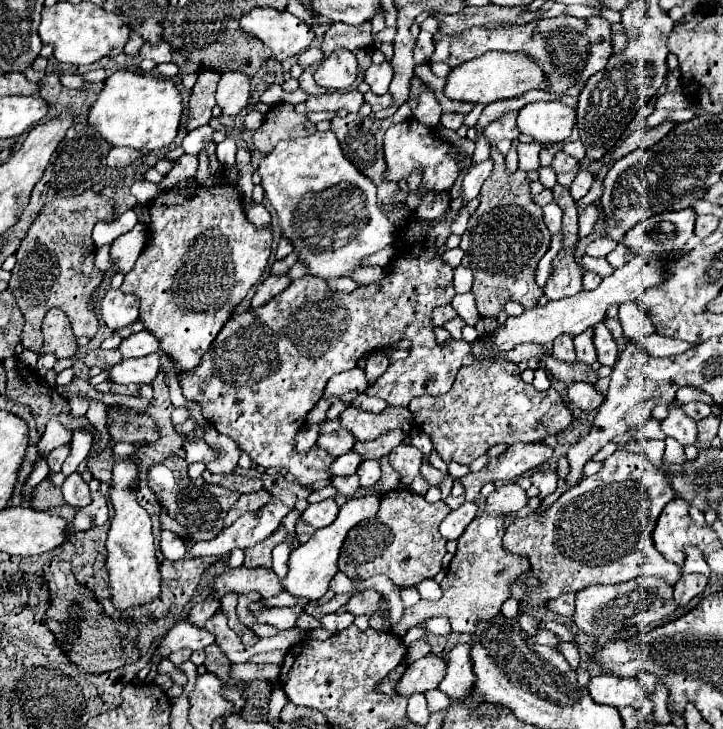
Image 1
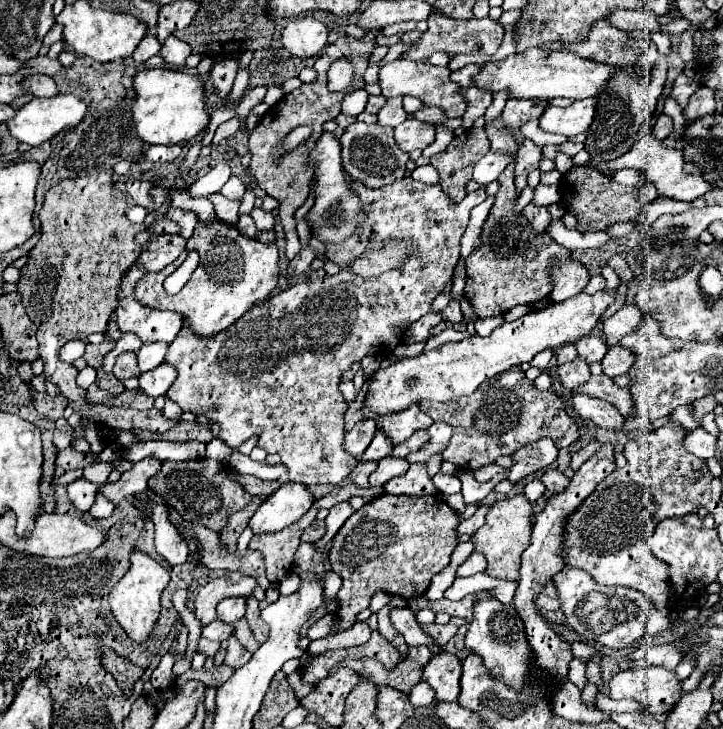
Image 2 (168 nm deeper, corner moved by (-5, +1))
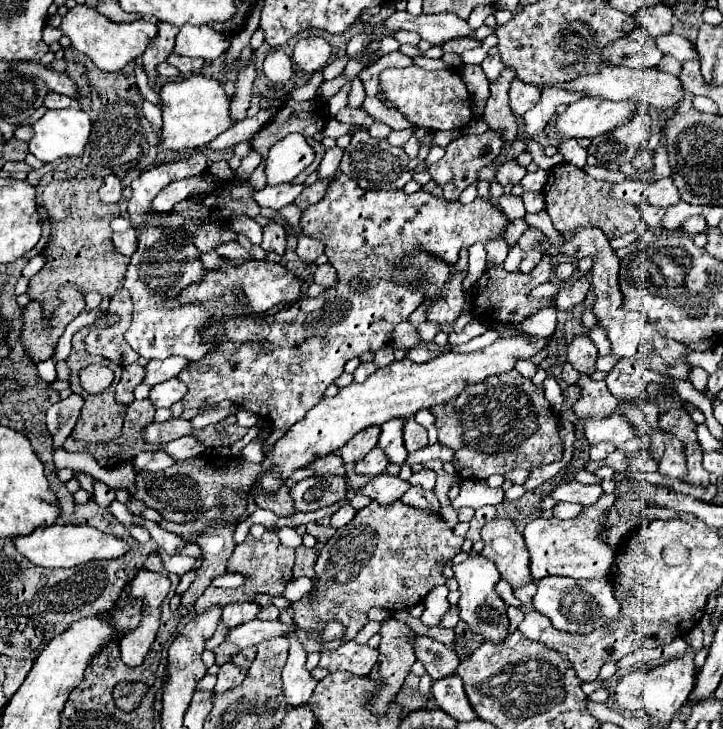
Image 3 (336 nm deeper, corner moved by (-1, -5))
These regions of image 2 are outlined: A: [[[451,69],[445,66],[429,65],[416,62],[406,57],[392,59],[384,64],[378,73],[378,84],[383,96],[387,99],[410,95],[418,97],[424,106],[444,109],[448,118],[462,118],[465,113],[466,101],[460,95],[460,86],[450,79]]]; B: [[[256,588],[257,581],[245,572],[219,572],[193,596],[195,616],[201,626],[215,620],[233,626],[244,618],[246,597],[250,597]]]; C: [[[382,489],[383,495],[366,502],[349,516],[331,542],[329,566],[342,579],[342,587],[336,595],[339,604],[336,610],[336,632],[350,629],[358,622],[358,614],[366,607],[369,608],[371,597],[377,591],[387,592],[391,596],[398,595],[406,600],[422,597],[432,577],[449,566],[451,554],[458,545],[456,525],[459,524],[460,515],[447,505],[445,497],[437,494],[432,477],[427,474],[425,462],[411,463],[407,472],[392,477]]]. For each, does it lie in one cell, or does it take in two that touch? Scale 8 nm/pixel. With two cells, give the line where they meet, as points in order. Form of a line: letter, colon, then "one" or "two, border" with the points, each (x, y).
A: one
B: two, border (245, 597), (233, 596), (223, 598), (215, 607), (216, 619)
C: two, border (384, 493), (401, 493), (414, 496), (436, 493)

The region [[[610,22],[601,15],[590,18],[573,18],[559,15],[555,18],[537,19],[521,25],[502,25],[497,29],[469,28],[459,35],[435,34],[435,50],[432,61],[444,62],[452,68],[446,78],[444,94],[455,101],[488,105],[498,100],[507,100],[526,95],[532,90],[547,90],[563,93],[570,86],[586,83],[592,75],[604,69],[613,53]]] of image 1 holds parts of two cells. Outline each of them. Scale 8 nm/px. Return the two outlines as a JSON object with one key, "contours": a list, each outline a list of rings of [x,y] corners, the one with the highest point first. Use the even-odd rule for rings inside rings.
{"contours":[[[[559,15],[521,25],[502,25],[491,30],[473,27],[459,35],[436,33],[435,50],[431,57],[434,62],[444,62],[454,68],[490,51],[528,54],[546,73],[550,82],[547,92],[560,94],[574,84],[586,83],[592,75],[606,67],[613,53],[610,25],[601,15],[584,19]]],[[[485,52],[478,58],[452,68],[446,78],[444,94],[455,101],[488,105],[498,100],[507,100],[526,95],[532,90],[547,90],[550,82],[538,62],[528,54],[519,52]]]]}

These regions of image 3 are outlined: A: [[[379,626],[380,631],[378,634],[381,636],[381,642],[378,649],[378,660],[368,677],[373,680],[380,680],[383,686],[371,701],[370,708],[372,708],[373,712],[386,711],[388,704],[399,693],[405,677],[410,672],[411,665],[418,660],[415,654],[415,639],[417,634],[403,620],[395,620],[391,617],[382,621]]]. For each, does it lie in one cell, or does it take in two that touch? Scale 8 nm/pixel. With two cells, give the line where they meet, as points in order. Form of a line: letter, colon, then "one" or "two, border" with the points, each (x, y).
A: one

